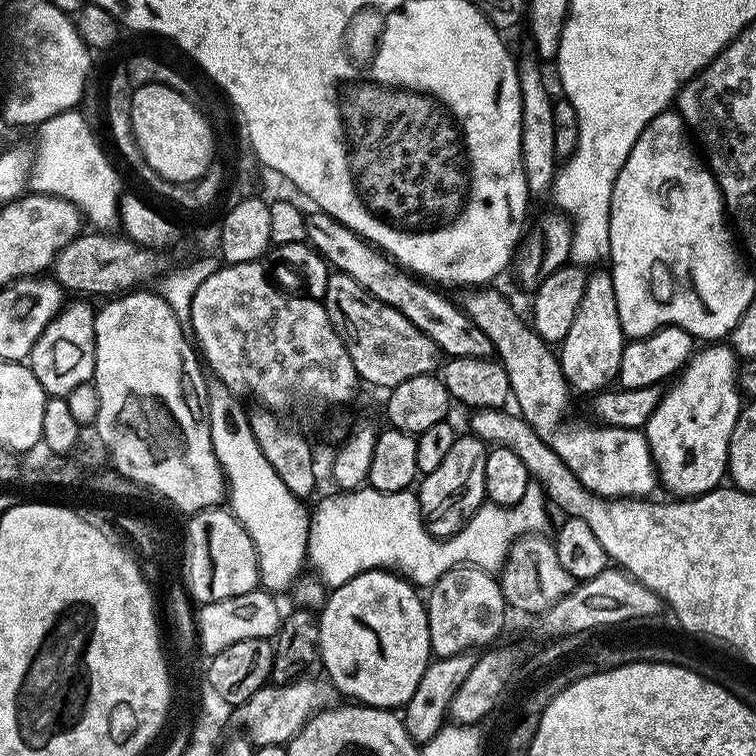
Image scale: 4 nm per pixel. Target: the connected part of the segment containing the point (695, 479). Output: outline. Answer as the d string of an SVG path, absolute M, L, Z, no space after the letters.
M704 346L697 351L675 377L672 389L660 397L654 414L650 414L646 425L648 449L652 451L655 475L672 491L676 498L695 498L721 487L728 471L728 443L734 426L740 417L742 399L736 393L736 372L738 376L738 357L728 346Z

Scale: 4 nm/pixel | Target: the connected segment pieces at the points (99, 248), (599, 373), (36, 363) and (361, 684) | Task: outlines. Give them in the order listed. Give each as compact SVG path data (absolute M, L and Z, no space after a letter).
M92 230L92 233L87 236L87 234L81 234L79 236L74 237L69 244L63 248L58 255L56 255L55 261L50 269L51 275L54 274L55 283L59 284L61 289L67 290L68 288L72 292L85 292L88 296L104 296L100 298L108 298L111 297L113 294L123 294L129 290L135 289L137 287L136 279L139 278L140 272L144 272L148 268L148 255L150 255L149 249L146 248L142 244L136 244L135 241L129 240L127 236L123 234L117 234L117 236L108 236L112 234L105 234L103 231L100 230Z
M607 271L596 272L584 281L584 296L580 300L578 310L574 314L574 322L570 322L570 330L566 338L558 345L560 369L568 379L569 389L595 394L607 389L608 384L620 374L622 350L626 337L618 322L618 306L614 298L612 277Z
M72 304L61 307L36 339L32 347L30 367L49 397L67 397L68 392L89 383L96 365L96 312L88 304Z
M373 570L358 574L354 578L347 580L344 584L335 585L327 593L326 599L323 601L322 607L318 612L320 622L320 662L323 671L328 671L326 673L327 679L339 695L340 692L344 695L341 697L351 698L353 701L368 705L369 708L403 709L410 702L414 690L418 690L418 682L422 682L422 674L428 669L430 663L432 647L428 638L428 615L426 613L425 601L421 597L420 600L416 597L415 590L417 591L417 589L407 579L404 581L402 577L395 576L396 574L392 570Z

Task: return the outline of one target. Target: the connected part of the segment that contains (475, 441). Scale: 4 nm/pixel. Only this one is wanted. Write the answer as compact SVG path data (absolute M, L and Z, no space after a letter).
M471 434L457 435L456 441L450 446L450 450L446 450L442 462L438 462L438 466L434 466L434 470L423 473L418 484L420 493L416 496L417 502L420 503L418 515L423 527L427 528L433 537L447 538L456 535L464 527L465 522L480 509L481 504L485 503L484 483L486 482L488 449L489 445L485 441L479 440L477 436Z

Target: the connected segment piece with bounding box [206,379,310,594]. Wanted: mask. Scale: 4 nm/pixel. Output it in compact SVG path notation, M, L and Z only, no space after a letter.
M213 379L207 385L210 442L224 471L227 507L252 540L256 565L260 567L259 583L267 591L280 594L283 588L291 589L297 583L300 567L306 564L310 512L300 505L303 504L301 497L293 494L286 482L278 478L278 470L274 470L266 454L262 454L249 413L244 413L240 404L241 401L221 380Z

